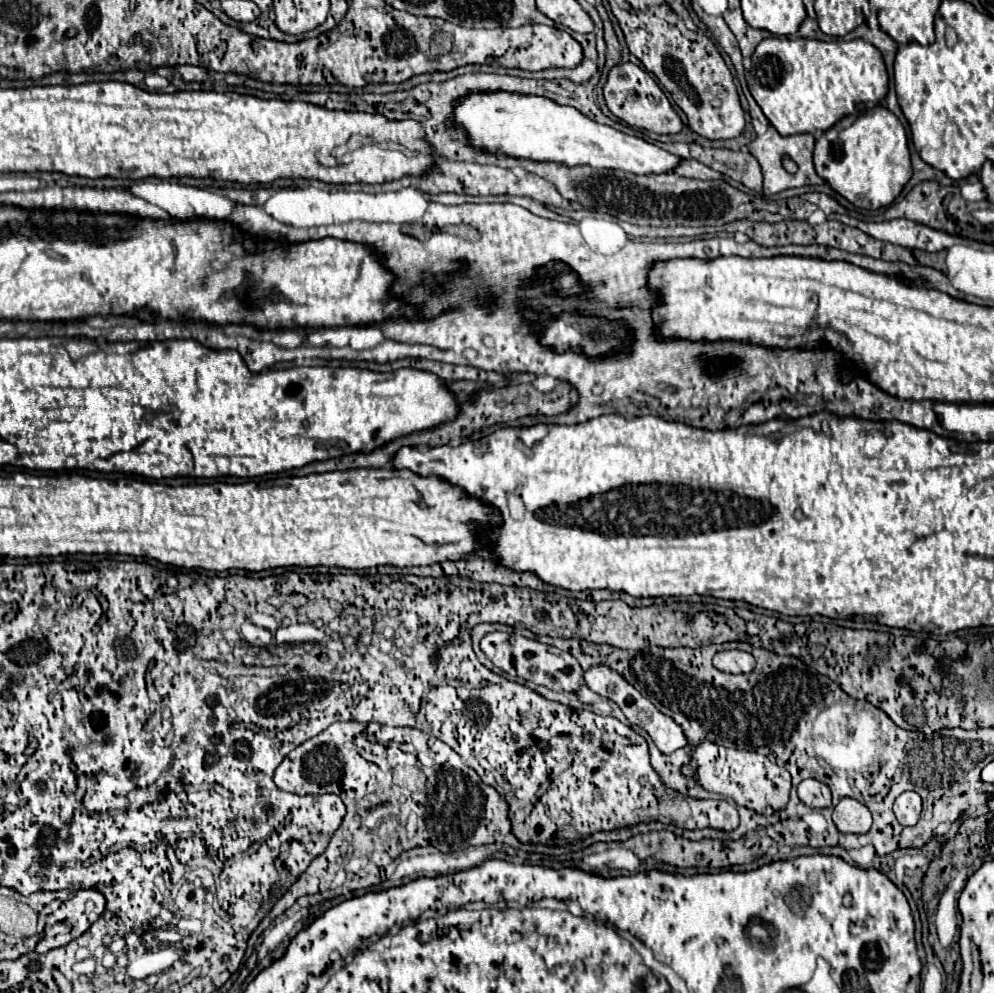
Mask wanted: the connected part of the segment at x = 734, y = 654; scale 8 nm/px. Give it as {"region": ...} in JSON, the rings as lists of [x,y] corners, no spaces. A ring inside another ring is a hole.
{"region":[[[719,651],[713,657],[713,665],[725,673],[751,673],[755,659],[747,651]]]}

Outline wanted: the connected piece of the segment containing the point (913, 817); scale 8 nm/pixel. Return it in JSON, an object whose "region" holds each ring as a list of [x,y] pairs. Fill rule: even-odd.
{"region":[[[905,791],[895,799],[893,811],[901,825],[915,825],[921,815],[921,797],[915,791]]]}

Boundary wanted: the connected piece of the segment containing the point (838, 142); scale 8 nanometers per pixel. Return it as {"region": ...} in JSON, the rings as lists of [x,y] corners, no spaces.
{"region":[[[881,105],[861,117],[845,117],[827,129],[815,143],[813,163],[833,191],[863,209],[891,205],[911,179],[907,133],[901,121]]]}

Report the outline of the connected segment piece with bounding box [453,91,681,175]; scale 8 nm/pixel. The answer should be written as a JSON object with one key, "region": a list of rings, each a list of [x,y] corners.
{"region":[[[471,93],[463,101],[455,105],[455,125],[463,127],[469,133],[469,143],[475,147],[481,147],[485,151],[501,151],[509,157],[523,157],[533,161],[555,161],[565,163],[569,167],[575,165],[591,165],[591,167],[607,167],[607,169],[621,169],[635,175],[663,175],[681,165],[681,159],[653,143],[647,143],[641,137],[621,133],[613,127],[601,125],[585,117],[573,107],[559,105],[551,99],[537,97],[537,95],[519,95],[519,93]]]}

